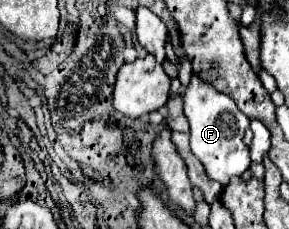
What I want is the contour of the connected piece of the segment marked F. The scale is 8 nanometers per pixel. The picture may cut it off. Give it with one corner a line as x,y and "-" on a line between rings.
192,74
190,84
184,90
184,112
190,122
190,148
194,156
204,164
212,180
218,180
222,186
226,186
230,178
242,176
250,168
250,150
242,140
250,120
244,112
238,110
236,102
228,94
218,92
198,74

